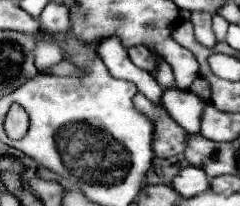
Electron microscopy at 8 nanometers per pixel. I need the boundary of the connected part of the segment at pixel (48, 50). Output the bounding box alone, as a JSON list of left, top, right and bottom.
[36,40,62,72]

